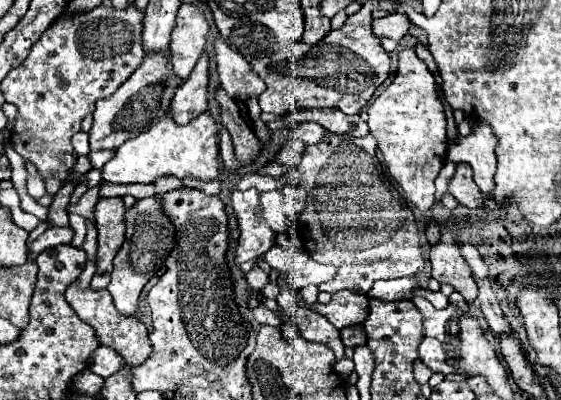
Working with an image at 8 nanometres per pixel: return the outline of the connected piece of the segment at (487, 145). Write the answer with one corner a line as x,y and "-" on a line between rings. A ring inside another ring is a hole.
478,122
468,136
458,136
448,154
454,154
456,162
466,162
474,170
474,182
484,194
494,190
494,170
496,170
496,144
494,130
486,126
486,122

